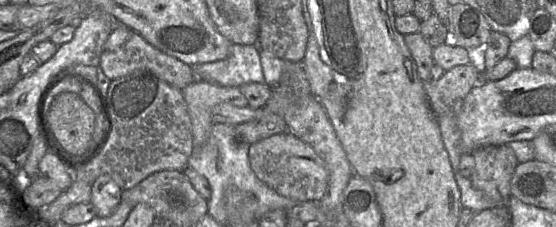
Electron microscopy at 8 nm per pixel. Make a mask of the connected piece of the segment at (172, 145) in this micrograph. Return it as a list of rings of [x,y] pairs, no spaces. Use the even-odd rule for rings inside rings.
[[[138,70],[124,77],[112,80],[109,86],[107,97],[105,98],[107,100],[112,120],[112,131],[110,137],[105,147],[100,151],[100,153],[87,164],[72,166],[61,161],[65,168],[71,171],[73,175],[73,180],[83,181],[92,186],[99,176],[109,175],[122,190],[126,190],[134,187],[155,172],[159,172],[162,170],[177,170],[183,172],[188,167],[188,160],[193,152],[192,122],[186,102],[182,94],[182,90],[171,86],[169,83],[148,70]]]

